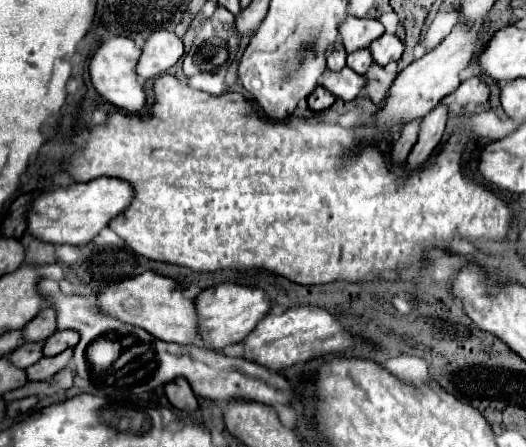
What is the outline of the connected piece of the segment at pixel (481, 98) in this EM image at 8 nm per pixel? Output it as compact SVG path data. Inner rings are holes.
M468 78L464 80L452 94L448 94L446 98L442 98L444 106L482 106L488 102L490 90L488 86L478 80L478 78Z

